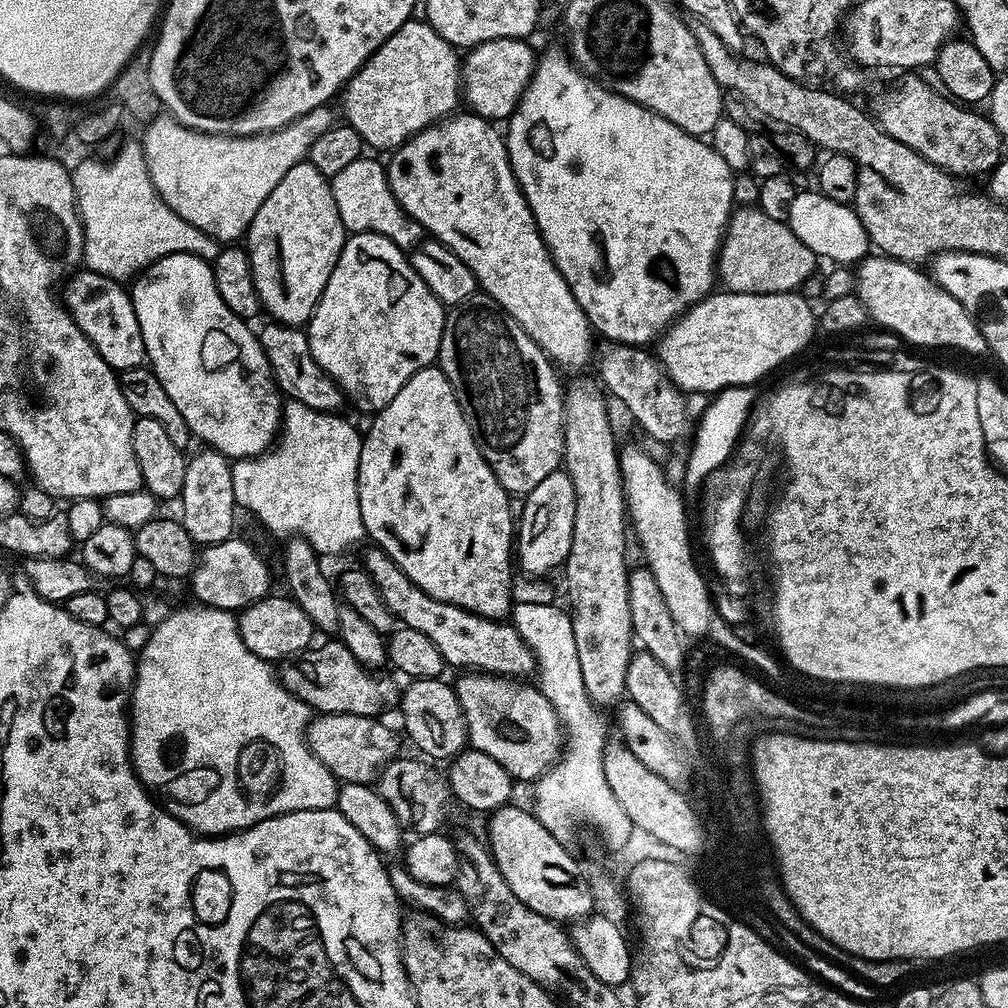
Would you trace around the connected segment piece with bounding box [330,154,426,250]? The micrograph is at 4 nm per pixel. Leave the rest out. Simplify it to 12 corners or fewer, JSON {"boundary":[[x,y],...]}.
{"boundary":[[361,154],[330,177],[349,233],[399,248],[423,244],[423,226],[394,198],[383,163]]}

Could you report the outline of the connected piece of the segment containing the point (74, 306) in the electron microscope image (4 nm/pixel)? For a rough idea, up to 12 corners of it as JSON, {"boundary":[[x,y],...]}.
{"boundary":[[77,271],[62,303],[117,373],[145,363],[121,281]]}

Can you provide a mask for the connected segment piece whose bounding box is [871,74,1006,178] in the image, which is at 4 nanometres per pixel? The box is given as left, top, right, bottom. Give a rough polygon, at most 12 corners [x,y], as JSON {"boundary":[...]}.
{"boundary":[[920,77],[872,104],[880,129],[957,178],[1006,147],[989,117]]}

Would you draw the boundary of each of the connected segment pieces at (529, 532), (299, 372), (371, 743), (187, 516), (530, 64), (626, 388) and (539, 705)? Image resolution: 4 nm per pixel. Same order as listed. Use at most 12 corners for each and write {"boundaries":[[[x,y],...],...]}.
{"boundaries":[[[558,470],[527,493],[518,568],[561,567],[574,534],[574,482]],[[268,322],[260,344],[281,393],[319,412],[344,392],[314,362],[307,331]],[[316,714],[308,749],[345,784],[372,784],[397,759],[383,719]],[[193,455],[178,519],[196,545],[233,539],[229,457]],[[524,38],[467,49],[462,100],[483,120],[515,112],[538,59]],[[599,345],[603,391],[660,444],[688,436],[685,393],[649,349]],[[455,680],[469,747],[532,782],[563,751],[539,687]]]}

